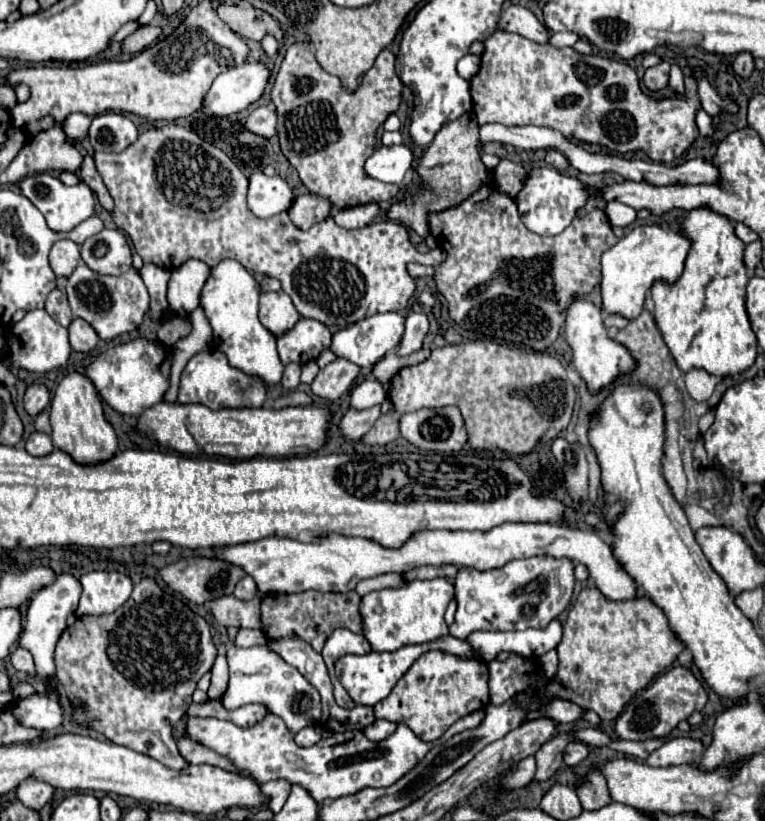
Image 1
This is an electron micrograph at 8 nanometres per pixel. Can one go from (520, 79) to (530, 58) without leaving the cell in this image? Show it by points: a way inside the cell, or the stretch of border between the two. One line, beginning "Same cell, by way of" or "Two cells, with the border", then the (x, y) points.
Same cell, by way of (522, 68)

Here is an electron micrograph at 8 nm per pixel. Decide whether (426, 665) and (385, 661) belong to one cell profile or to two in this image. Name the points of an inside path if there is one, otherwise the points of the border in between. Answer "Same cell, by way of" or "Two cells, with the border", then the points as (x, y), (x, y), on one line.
Two cells, with the border (381, 701), (389, 696), (397, 682), (401, 679), (401, 676), (425, 652), (440, 650), (447, 652), (447, 654), (457, 655), (457, 658), (465, 659)

